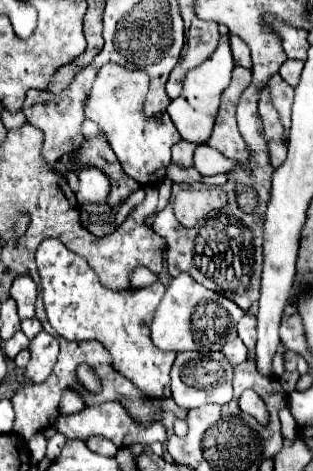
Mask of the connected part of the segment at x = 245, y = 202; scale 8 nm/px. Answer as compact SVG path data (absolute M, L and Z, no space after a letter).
M239 189L239 207L243 211L251 211L255 207L255 195L251 189Z

